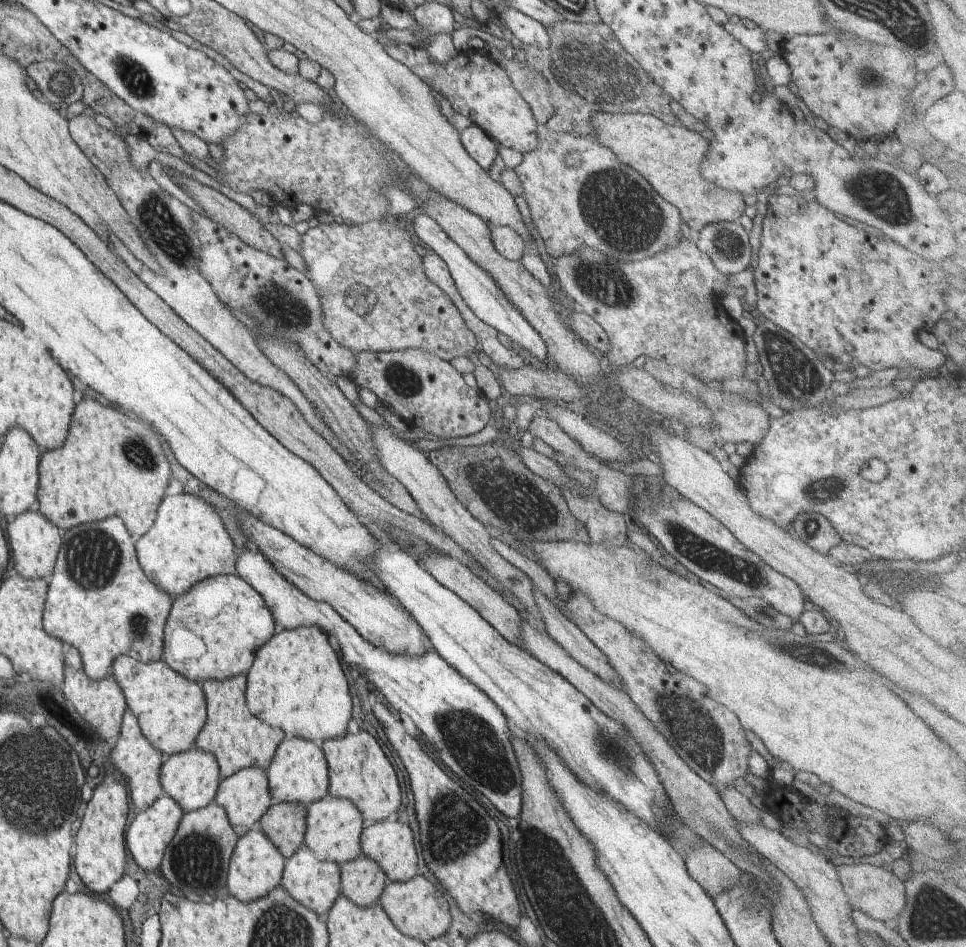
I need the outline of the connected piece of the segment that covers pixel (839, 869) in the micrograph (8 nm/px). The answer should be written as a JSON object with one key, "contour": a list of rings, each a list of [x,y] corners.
{"contour":[[[867,862],[856,864],[842,864],[833,868],[834,876],[837,876],[842,884],[842,889],[847,894],[852,910],[859,910],[872,919],[890,921],[899,918],[906,906],[906,889],[900,880],[893,874],[890,867],[880,867]]]}

